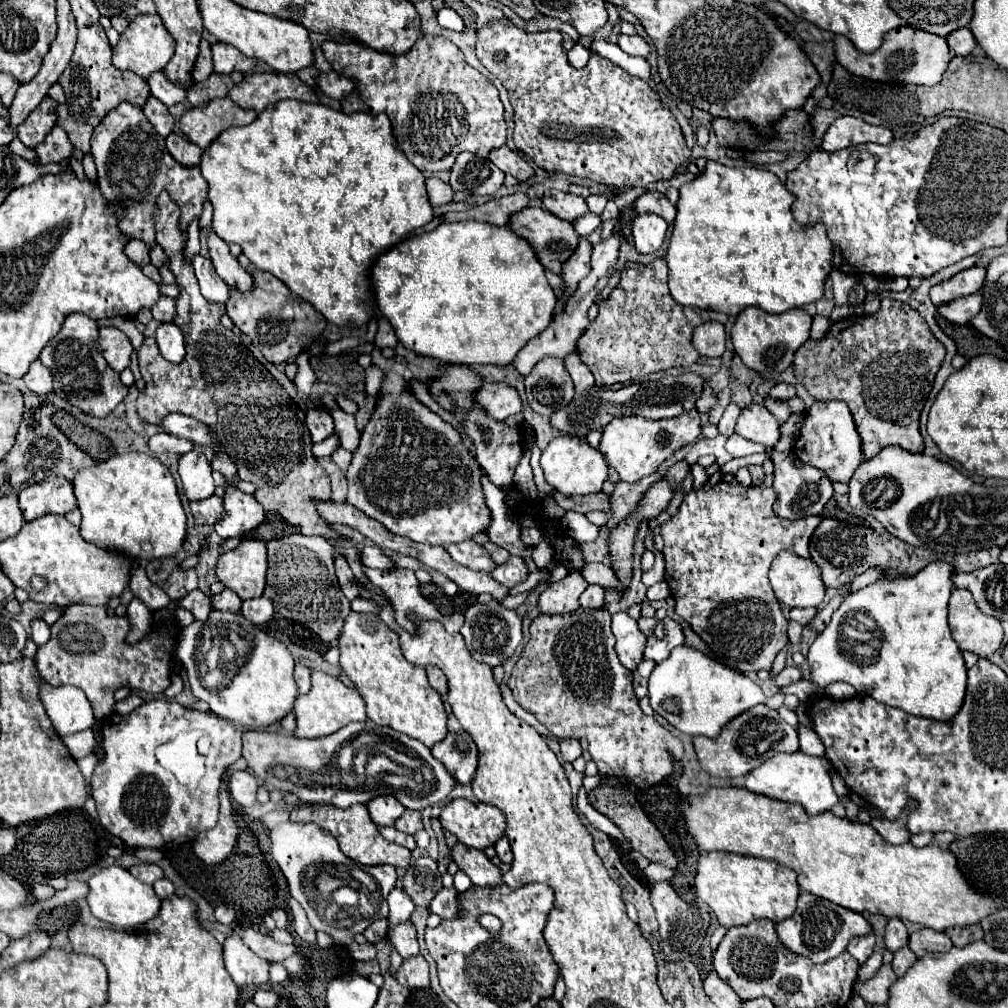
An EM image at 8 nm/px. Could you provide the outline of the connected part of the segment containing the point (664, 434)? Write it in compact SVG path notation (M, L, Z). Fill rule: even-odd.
M691 409L689 413L683 413L679 417L671 419L645 419L639 415L631 417L617 417L613 419L605 429L599 443L599 451L605 455L607 463L617 469L621 481L635 483L651 473L657 471L657 467L675 455L681 447L697 441L701 433L701 419L697 409Z

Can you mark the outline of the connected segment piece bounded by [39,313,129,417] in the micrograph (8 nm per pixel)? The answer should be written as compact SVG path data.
M83 313L69 315L61 331L45 345L39 359L53 373L55 393L61 399L67 399L93 417L107 417L127 397L129 387L119 381L119 373L115 373L103 359L97 343L97 329L99 327L91 317Z

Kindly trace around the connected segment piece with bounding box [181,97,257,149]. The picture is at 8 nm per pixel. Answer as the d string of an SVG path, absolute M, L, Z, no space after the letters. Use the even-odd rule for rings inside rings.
M223 97L187 111L181 117L181 131L191 143L199 145L201 149L207 149L219 137L221 131L233 125L249 125L251 121L255 121L255 117L255 111L241 109L229 97Z

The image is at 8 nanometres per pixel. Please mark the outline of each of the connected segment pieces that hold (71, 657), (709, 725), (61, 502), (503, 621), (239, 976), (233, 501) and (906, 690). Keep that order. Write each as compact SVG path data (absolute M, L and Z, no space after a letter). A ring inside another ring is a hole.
M69 605L63 615L51 625L51 639L39 647L35 665L39 675L51 685L75 685L91 701L97 719L111 715L115 703L113 693L119 687L131 687L159 695L169 687L169 665L173 655L173 623L165 623L163 631L153 631L137 645L127 645L125 635L129 619L107 615L105 607Z
M687 645L675 647L669 659L653 669L649 677L649 699L653 711L665 717L673 727L687 735L705 737L717 737L725 723L755 705L764 703L773 710L783 705L783 693L767 698L761 687L749 677Z
M47 477L19 493L25 521L41 515L67 515L77 507L73 487L65 477Z
M491 599L489 603L481 605L475 603L467 609L465 613L465 625L461 627L461 635L465 637L467 649L471 651L471 655L487 665L503 665L517 649L517 645L523 639L523 631L521 631L521 619L513 609L503 607L501 603L497 603L495 599Z
M233 933L231 937L227 937L227 939L225 939L223 949L225 949L225 967L227 967L229 975L233 977L233 981L235 981L239 987L271 984L277 991L277 987L275 987L275 985L270 981L269 975L267 975L267 969L270 967L269 963L267 963L265 959L257 957L257 955L255 955L255 953L253 953L253 951L251 951L243 941L241 941L241 937L239 937L237 933Z
M235 485L225 487L223 517L215 523L215 531L223 539L241 537L253 531L263 521L265 521L265 511L261 509L261 505L257 505L257 501L253 501L253 495L239 491Z
M929 563L915 577L899 577L897 581L877 581L851 593L831 617L827 629L815 639L809 649L809 665L813 683L825 689L833 681L851 683L857 693L899 707L909 715L927 717L935 721L951 721L965 697L967 667L957 643L947 625L947 601L951 595L949 577L953 569L945 563Z

